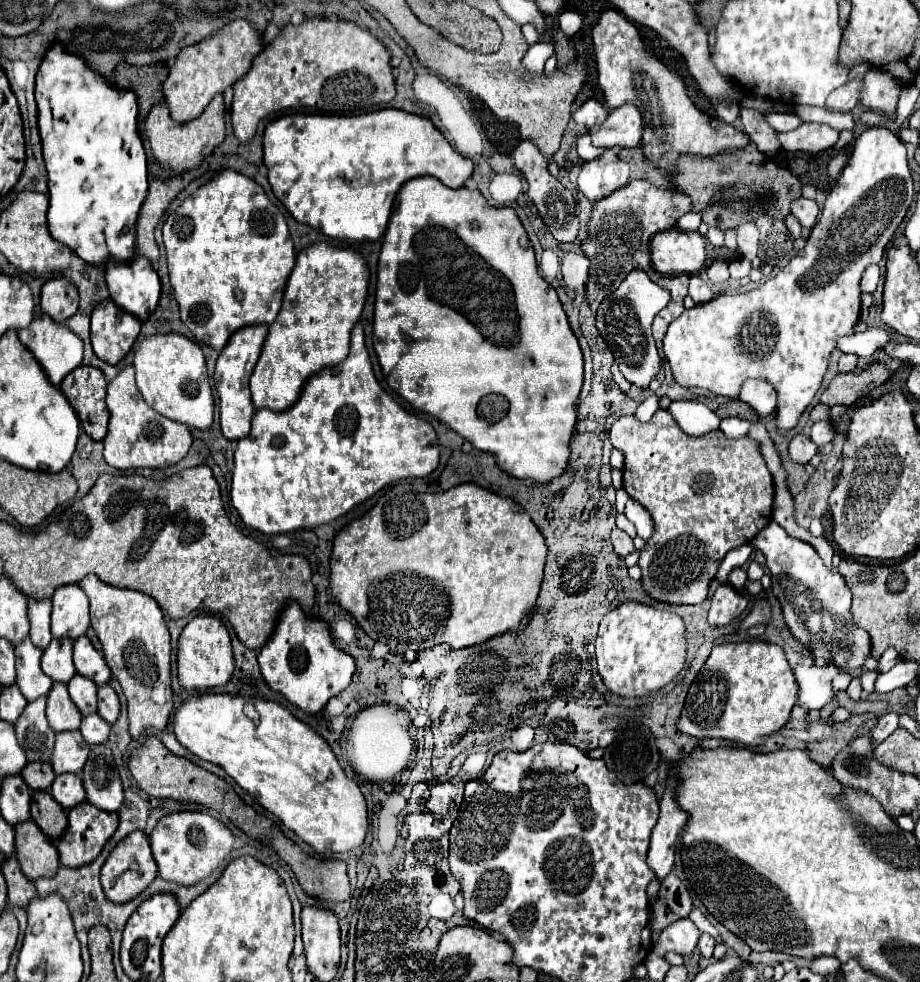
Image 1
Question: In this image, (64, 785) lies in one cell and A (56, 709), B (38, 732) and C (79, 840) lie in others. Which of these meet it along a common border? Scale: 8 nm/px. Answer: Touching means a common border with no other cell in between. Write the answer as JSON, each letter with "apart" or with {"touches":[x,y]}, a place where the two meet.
{"A":"apart","B":"apart","C":{"touches":[77,805]}}

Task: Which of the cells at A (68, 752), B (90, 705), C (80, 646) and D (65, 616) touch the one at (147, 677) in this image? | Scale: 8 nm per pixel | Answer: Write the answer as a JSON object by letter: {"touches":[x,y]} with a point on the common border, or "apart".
{"A":"apart","B":"apart","C":{"touches":[106,664]},"D":{"touches":[88,601]}}

